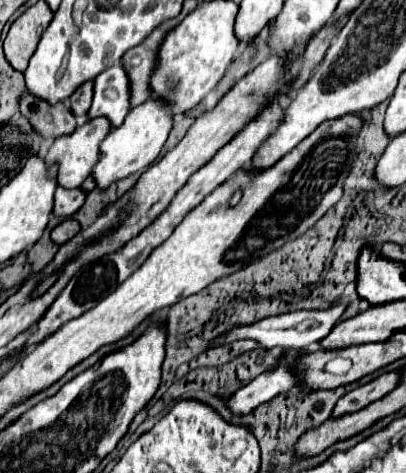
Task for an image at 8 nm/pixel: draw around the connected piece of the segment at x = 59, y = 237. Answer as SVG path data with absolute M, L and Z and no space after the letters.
M66 219L52 229L52 241L62 245L62 243L70 241L78 231L80 231L80 223L76 219Z

